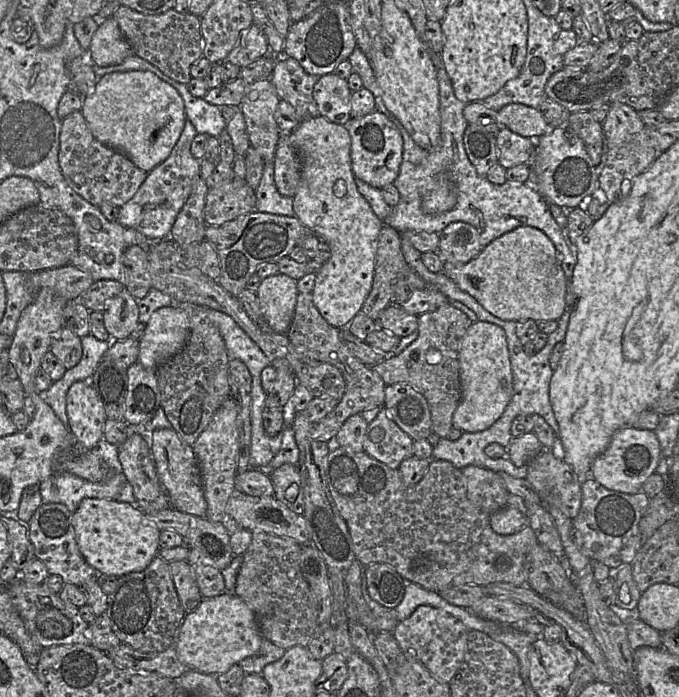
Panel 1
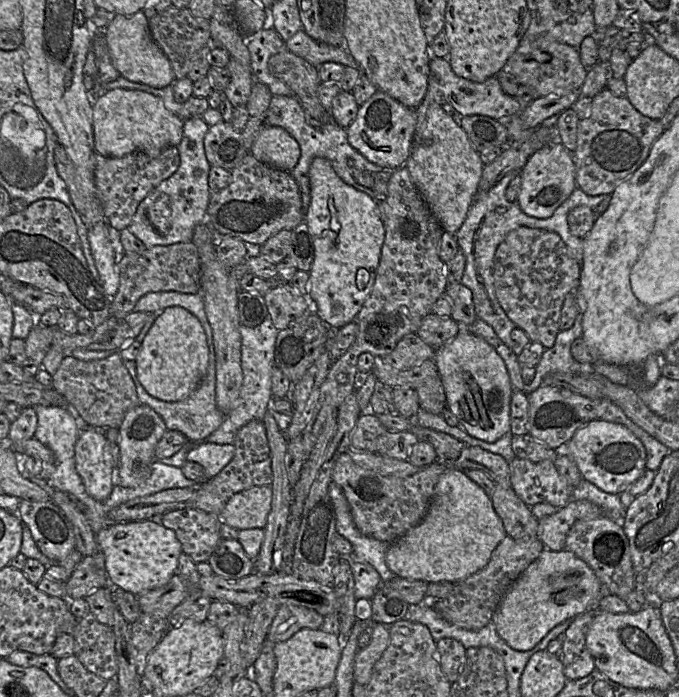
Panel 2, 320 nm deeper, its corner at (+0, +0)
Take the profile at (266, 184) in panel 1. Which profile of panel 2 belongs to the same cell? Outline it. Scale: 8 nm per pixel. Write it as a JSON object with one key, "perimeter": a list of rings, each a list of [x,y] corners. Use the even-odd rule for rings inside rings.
{"perimeter":[[[272,96],[269,108],[266,111],[267,125],[284,128],[299,144],[301,155],[296,166],[290,171],[292,177],[299,186],[302,210],[305,219],[306,212],[310,205],[310,181],[309,168],[316,157],[327,159],[337,176],[347,185],[370,196],[376,203],[385,200],[387,196],[376,194],[372,189],[361,186],[353,177],[354,172],[379,173],[385,169],[371,163],[362,154],[355,150],[348,142],[346,130],[336,123],[323,124],[321,127],[312,127],[306,122],[306,112],[300,101],[295,96]]]}

